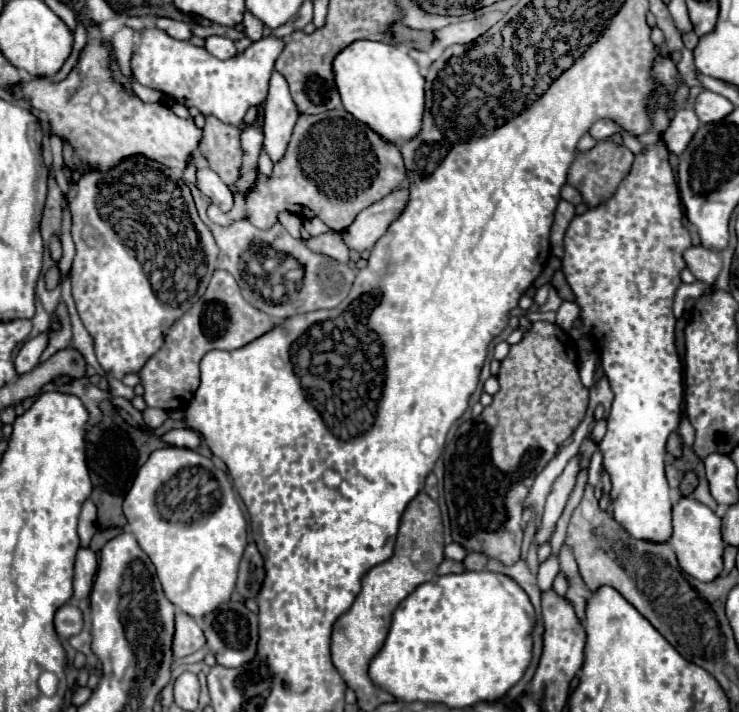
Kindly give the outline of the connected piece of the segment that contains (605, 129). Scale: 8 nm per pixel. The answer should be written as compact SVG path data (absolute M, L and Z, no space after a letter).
M598 120L598 122L594 122L592 126L590 126L590 136L594 138L594 140L606 140L606 138L610 138L612 134L616 134L616 132L620 132L620 128L612 122L612 120Z

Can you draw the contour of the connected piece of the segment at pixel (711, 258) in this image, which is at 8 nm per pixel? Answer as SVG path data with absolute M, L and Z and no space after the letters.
M690 246L684 252L684 262L700 282L710 286L716 284L716 278L722 270L722 260L716 252L706 250L702 246Z

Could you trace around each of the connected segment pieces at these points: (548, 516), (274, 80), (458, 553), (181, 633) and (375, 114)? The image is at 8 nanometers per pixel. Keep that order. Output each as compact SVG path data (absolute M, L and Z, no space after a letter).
M578 456L572 458L572 460L568 462L566 470L562 472L562 476L560 476L560 478L556 480L556 484L552 486L552 492L550 492L550 496L548 496L548 500L546 500L546 508L544 508L544 516L542 516L542 528L540 528L540 530L536 532L536 536L534 536L534 542L536 542L538 546L550 540L552 530L554 530L554 526L556 526L556 522L558 522L558 518L560 518L566 502L568 502L568 496L570 496L570 492L572 492L572 488L574 488L574 484L576 484L576 474L578 474L578 470L580 470L578 460L580 460Z
M274 70L264 104L264 148L272 160L280 160L284 156L296 120L298 110L288 92L288 82Z
M450 542L450 544L446 546L446 550L444 550L444 552L446 552L446 556L448 556L448 558L458 560L458 562L460 562L460 560L464 560L464 558L466 558L466 554L468 554L468 550L466 550L464 546L460 546L458 542Z
M176 612L176 630L174 630L174 638L172 638L172 656L174 658L190 656L198 648L202 648L204 642L206 642L206 638L204 638L202 628L198 626L196 618L192 618L184 612Z
M358 40L334 58L334 74L344 108L356 120L376 130L376 134L386 142L408 142L420 132L424 112L424 76L408 52L384 42Z

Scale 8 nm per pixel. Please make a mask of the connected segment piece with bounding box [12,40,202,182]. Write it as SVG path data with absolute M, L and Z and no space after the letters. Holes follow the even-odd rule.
M88 40L80 52L72 72L60 84L48 78L36 78L12 88L16 100L30 102L32 108L42 110L54 134L68 138L74 146L80 166L76 172L64 168L68 180L78 180L84 170L108 170L122 158L132 154L144 154L168 168L186 168L186 160L196 152L202 138L202 130L194 126L194 120L178 118L166 104L144 104L136 94L128 92L110 70L112 44L108 40ZM76 82L82 82L76 92Z

